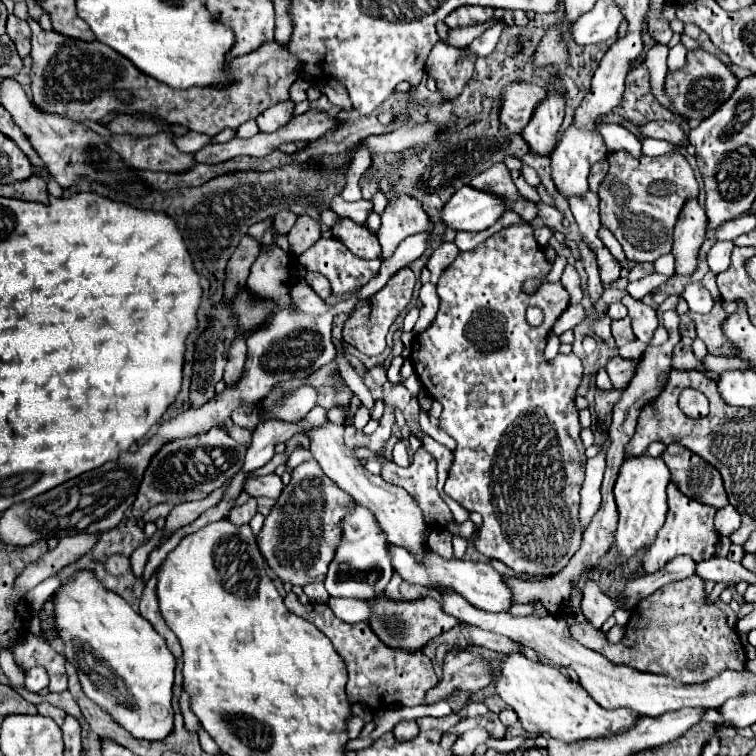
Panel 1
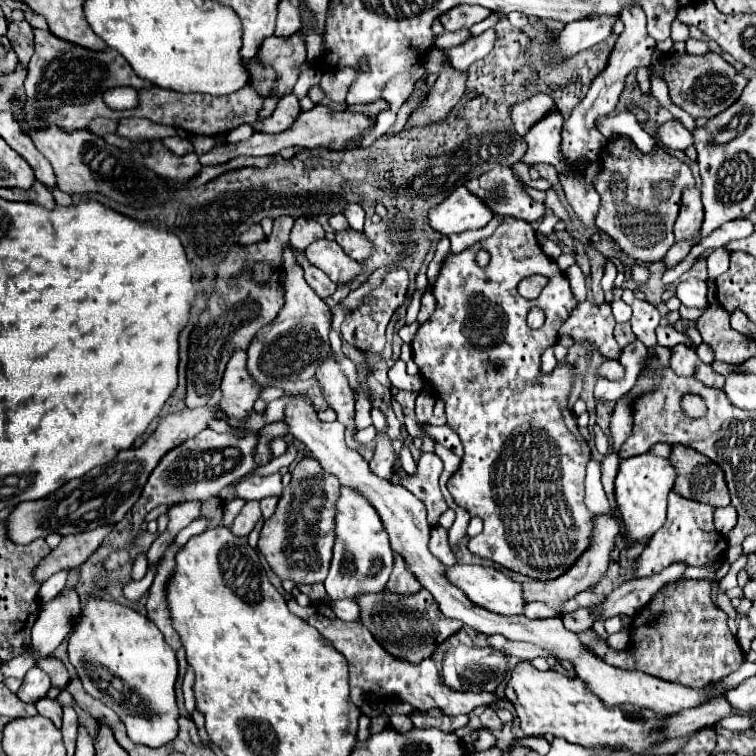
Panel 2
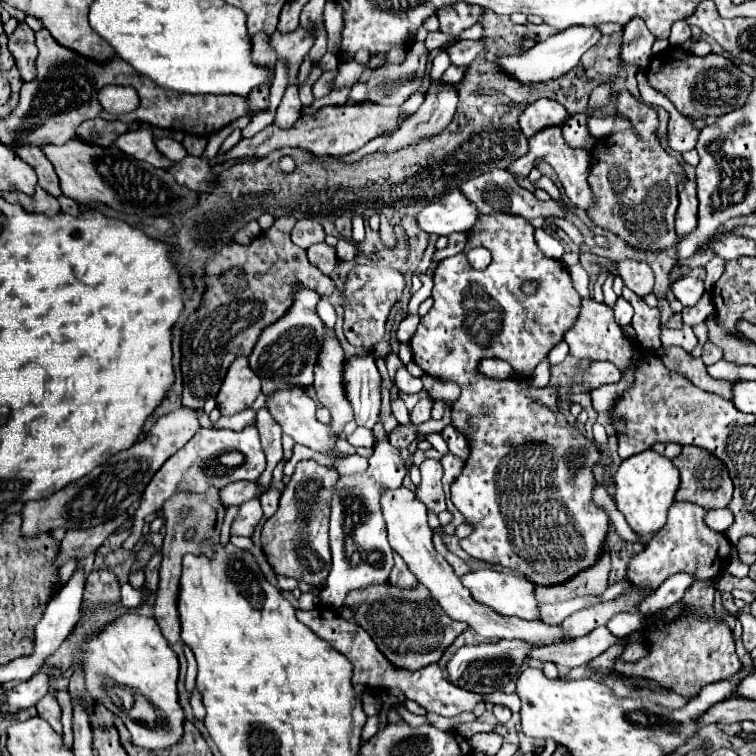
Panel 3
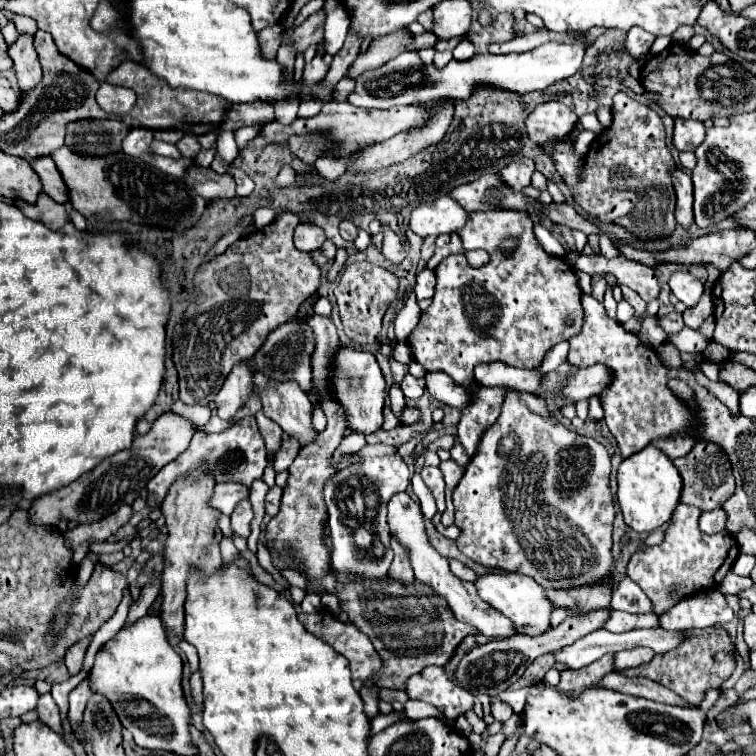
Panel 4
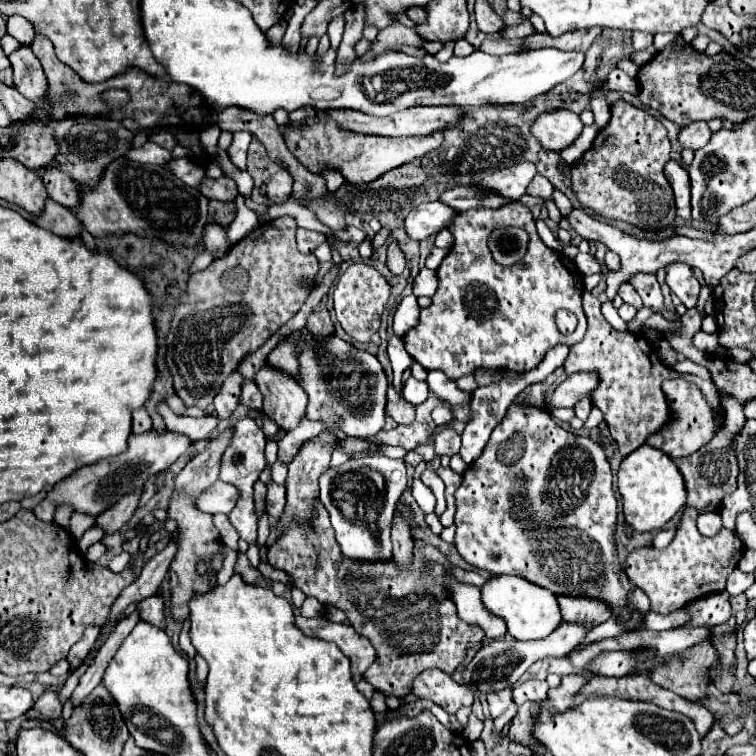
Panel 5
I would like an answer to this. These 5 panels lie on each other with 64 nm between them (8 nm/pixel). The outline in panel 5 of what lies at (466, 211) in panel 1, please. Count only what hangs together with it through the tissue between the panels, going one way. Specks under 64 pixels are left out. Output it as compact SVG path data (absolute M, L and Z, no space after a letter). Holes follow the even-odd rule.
M436 200L428 204L420 204L410 210L406 216L406 234L412 240L424 240L428 236L438 234L444 228L450 228L452 220L456 218L456 210L448 204Z

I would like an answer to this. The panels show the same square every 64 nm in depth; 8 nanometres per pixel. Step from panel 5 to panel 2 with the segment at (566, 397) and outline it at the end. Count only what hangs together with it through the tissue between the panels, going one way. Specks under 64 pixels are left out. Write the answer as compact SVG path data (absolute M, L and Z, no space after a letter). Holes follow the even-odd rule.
M606 360L600 366L600 376L606 376L608 380L622 380L624 378L624 366L618 364L618 360Z

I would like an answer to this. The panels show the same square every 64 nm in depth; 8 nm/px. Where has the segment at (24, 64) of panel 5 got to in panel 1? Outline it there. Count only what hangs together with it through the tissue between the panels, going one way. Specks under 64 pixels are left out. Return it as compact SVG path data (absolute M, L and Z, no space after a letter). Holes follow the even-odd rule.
M10 14L6 24L6 34L14 40L16 48L22 52L22 58L30 54L30 28L26 20L20 20L14 14Z

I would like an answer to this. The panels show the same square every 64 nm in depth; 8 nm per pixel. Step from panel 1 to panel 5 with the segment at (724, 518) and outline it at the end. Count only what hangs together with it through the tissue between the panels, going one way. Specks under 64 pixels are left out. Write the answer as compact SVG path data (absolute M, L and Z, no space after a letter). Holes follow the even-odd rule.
M704 512L698 516L698 530L704 536L714 536L722 528L720 512Z

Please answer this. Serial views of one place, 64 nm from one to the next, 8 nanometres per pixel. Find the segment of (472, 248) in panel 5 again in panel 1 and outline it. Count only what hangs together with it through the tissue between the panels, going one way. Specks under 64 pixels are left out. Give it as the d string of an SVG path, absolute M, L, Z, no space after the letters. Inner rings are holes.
M512 224L512 226L504 228L504 230L500 230L498 234L490 236L478 248L474 248L470 252L460 252L458 258L442 272L442 276L438 280L440 310L438 310L434 322L430 324L430 328L426 328L422 334L414 336L412 352L410 352L410 360L412 360L414 368L416 368L420 384L428 390L428 394L434 400L438 400L444 406L438 426L448 436L452 436L456 440L456 448L452 452L454 460L452 460L452 466L450 466L450 472L448 472L448 480L444 484L444 492L452 500L456 500L462 508L482 514L482 524L484 524L482 530L484 532L478 532L476 548L484 556L504 562L516 574L532 574L532 576L544 576L544 574L554 576L556 572L560 572L568 564L568 560L574 556L576 548L580 548L580 540L582 540L582 530L580 530L580 522L578 522L578 504L580 504L580 488L582 488L582 482L584 482L586 456L584 456L584 444L580 440L582 426L580 426L580 420L578 420L578 408L574 404L574 398L576 398L576 388L578 388L578 384L580 384L583 377L583 365L581 360L573 353L568 355L559 353L553 360L544 358L546 334L554 326L556 316L560 316L560 312L564 312L564 308L568 306L568 292L564 290L562 284L552 284L552 282L542 282L534 294L526 294L522 290L522 284L524 284L526 278L546 276L548 272L550 272L550 264L544 258L542 246L534 240L530 224ZM530 306L538 306L544 312L544 322L540 326L530 326L528 324L526 310Z

